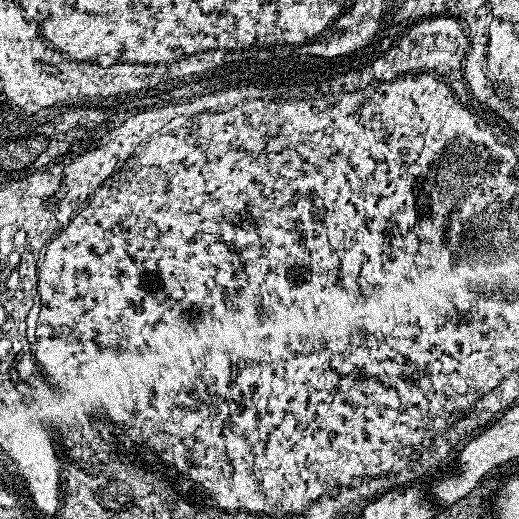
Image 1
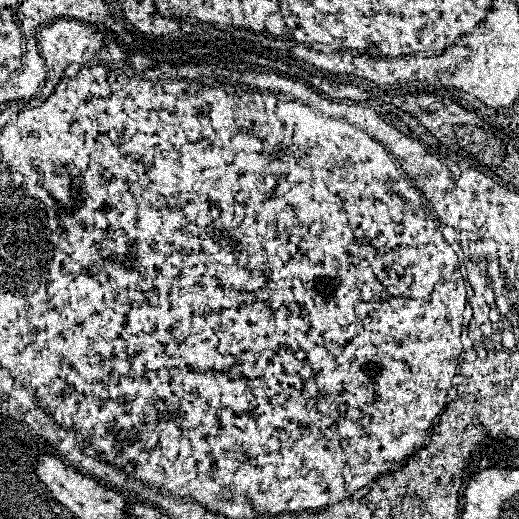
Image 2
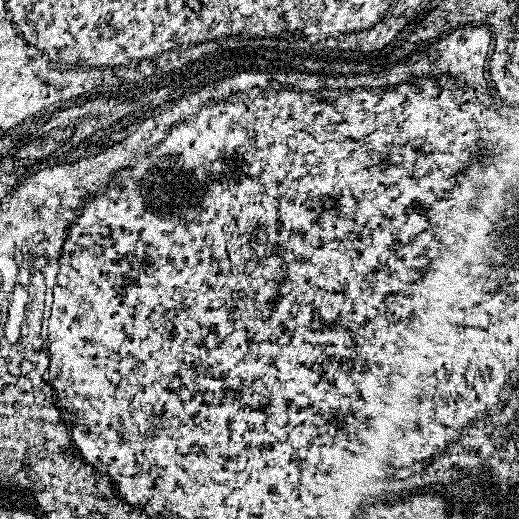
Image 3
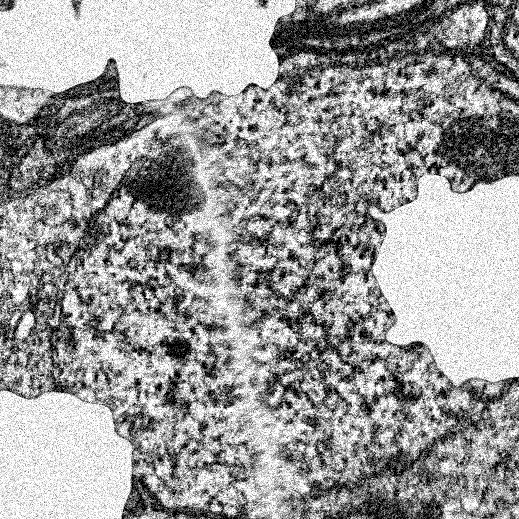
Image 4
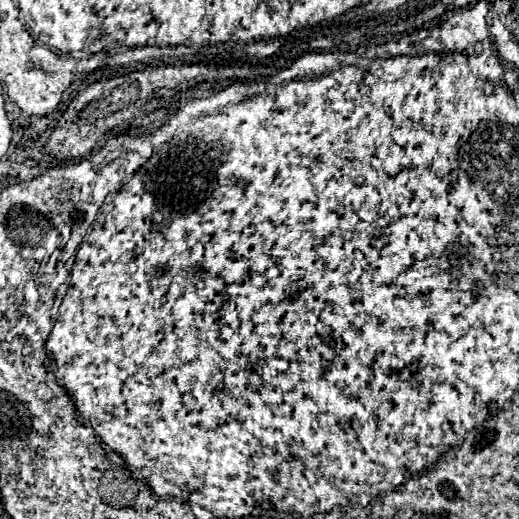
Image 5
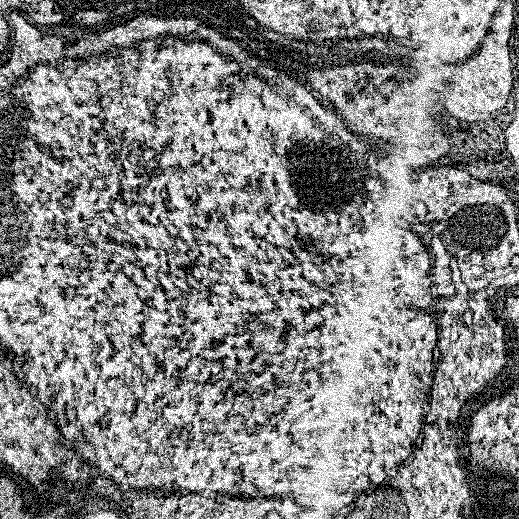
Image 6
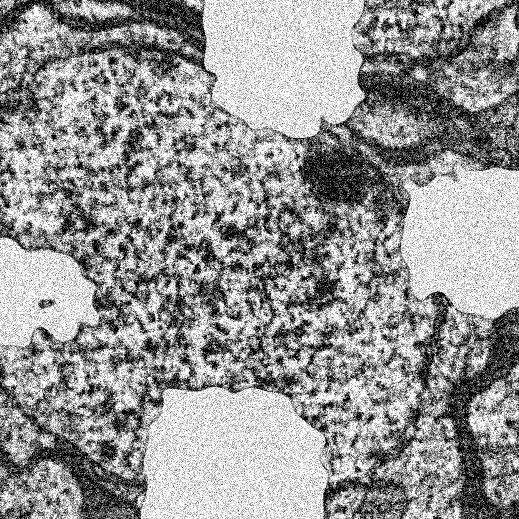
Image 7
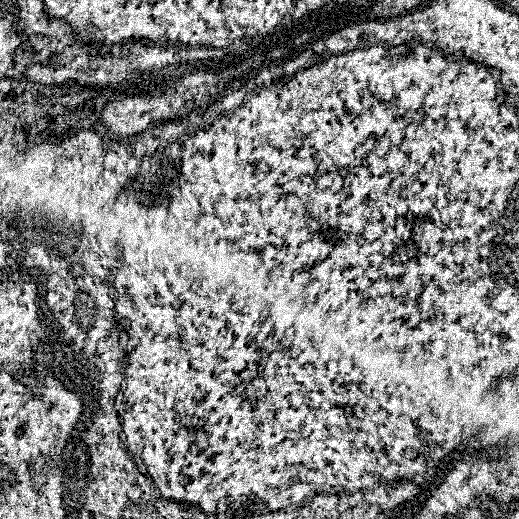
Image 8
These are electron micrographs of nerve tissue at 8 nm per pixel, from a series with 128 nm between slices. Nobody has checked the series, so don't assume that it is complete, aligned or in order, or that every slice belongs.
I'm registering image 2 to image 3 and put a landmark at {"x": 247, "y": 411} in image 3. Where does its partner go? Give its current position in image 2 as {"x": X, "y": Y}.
{"x": 265, "y": 396}

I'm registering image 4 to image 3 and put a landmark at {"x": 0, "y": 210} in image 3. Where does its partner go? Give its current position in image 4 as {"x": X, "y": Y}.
{"x": 15, "y": 212}

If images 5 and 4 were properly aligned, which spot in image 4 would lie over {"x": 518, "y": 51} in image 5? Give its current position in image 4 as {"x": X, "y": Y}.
{"x": 518, "y": 48}

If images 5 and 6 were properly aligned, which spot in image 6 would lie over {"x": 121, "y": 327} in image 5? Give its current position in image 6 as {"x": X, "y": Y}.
{"x": 383, "y": 327}

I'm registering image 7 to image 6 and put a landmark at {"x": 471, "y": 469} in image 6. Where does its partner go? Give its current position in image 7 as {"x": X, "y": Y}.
{"x": 480, "y": 443}

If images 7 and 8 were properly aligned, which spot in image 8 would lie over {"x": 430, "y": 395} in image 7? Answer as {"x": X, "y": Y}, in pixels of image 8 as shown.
{"x": 102, "y": 406}

